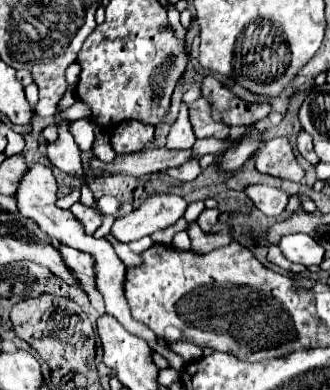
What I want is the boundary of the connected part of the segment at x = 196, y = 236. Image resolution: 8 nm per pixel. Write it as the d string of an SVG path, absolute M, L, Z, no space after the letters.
M191 223L189 233L191 233L191 243L193 243L193 253L199 253L199 255L205 255L213 251L215 247L229 245L233 239L233 235L205 235L197 223Z

